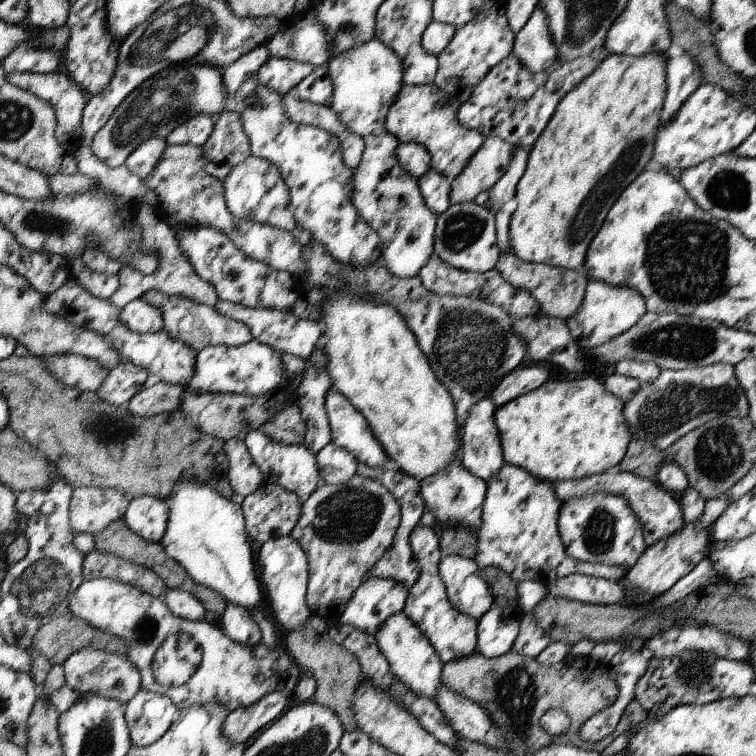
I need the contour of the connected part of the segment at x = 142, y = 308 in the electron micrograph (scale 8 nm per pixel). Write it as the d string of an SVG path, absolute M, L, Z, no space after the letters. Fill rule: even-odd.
M140 297L120 310L119 322L128 331L137 334L158 333L164 328L161 311L143 302Z

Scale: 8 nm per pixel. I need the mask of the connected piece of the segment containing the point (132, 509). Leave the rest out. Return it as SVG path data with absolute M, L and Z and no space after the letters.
M143 495L131 500L123 520L132 532L156 543L166 533L168 512L166 500Z

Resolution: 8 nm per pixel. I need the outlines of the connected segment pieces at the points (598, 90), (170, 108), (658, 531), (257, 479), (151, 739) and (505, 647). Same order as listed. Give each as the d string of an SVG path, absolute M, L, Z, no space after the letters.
M651 53L648 55L632 57L631 55L608 54L603 64L582 80L569 94L566 94L555 109L552 119L547 123L546 129L540 134L538 141L528 152L527 168L517 185L514 202L502 206L495 214L495 230L497 231L497 246L501 254L511 248L511 252L526 263L546 263L552 267L581 270L585 264L586 254L592 240L598 234L610 206L616 202L619 195L645 170L646 165L653 156L653 138L661 119L661 111L666 97L665 65L668 56Z
M175 63L170 69L163 69L142 82L117 107L113 117L93 139L91 150L98 160L110 168L118 167L122 162L127 162L149 139L166 140L178 126L199 115L218 118L225 112L228 97L229 93L223 83L223 71L218 67L210 63Z
M618 472L618 474L603 473L592 477L577 480L556 481L552 483L556 497L561 501L568 501L579 495L606 491L609 494L623 495L629 500L631 510L634 510L636 517L643 527L643 540L645 546L652 547L656 542L670 539L676 535L684 526L685 519L678 497L672 496L663 490L656 480L642 479L630 472Z
M232 438L226 441L225 454L229 462L230 486L234 493L246 497L264 484L262 472L250 457L244 440Z
M143 689L125 706L130 739L138 747L151 746L165 737L180 712L168 695Z
M495 605L491 607L480 620L477 620L477 648L475 650L485 658L494 660L507 654L517 640L523 616L524 613L518 607L498 607Z

